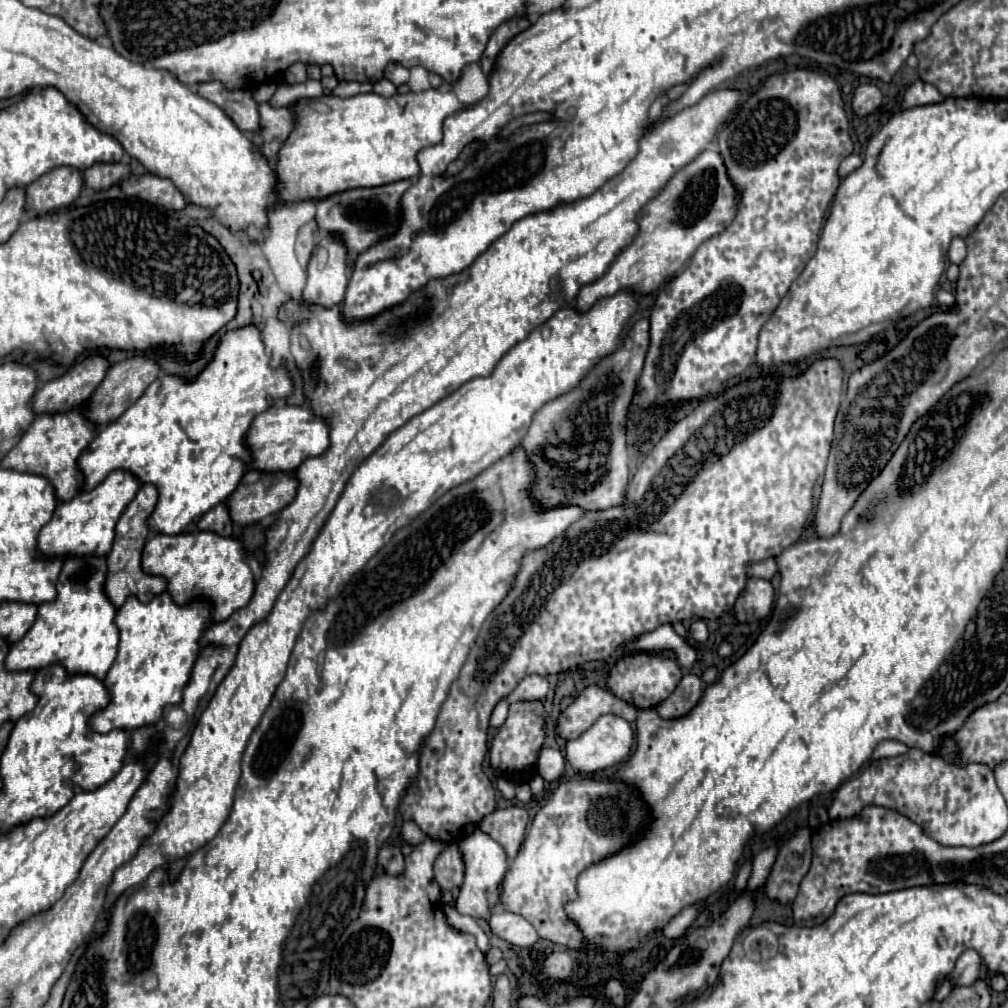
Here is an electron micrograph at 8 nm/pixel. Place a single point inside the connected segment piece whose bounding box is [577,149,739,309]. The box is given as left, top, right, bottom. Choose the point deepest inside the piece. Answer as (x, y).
(700, 200)

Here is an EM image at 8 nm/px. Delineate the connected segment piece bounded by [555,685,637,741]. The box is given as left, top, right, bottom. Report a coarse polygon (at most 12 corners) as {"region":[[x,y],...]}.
{"region":[[589,685],[555,721],[577,739],[605,713],[635,721],[637,709]]}

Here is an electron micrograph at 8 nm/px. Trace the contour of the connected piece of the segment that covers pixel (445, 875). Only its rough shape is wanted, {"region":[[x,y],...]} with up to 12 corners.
{"region":[[449,845],[435,861],[435,877],[443,891],[463,881],[457,845]]}

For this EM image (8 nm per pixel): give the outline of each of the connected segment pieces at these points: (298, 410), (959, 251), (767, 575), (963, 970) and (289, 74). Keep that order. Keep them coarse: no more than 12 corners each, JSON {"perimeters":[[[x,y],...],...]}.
{"perimeters":[[[269,407],[245,435],[249,469],[295,471],[329,447],[305,407]],[[961,237],[951,241],[949,261],[959,265],[967,255]],[[775,559],[747,565],[749,577],[771,579],[777,571]],[[973,949],[959,955],[951,985],[975,983],[981,957]],[[293,63],[285,71],[287,83],[305,83],[303,63]]]}

